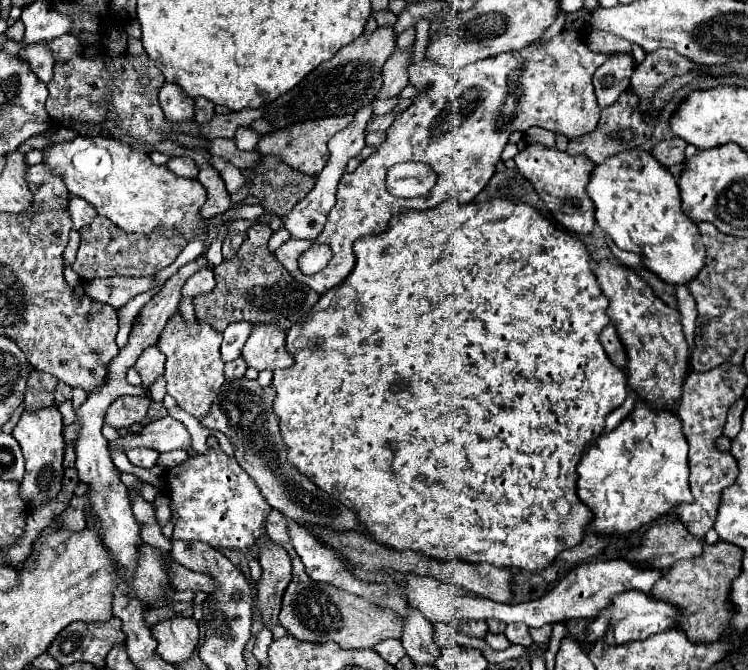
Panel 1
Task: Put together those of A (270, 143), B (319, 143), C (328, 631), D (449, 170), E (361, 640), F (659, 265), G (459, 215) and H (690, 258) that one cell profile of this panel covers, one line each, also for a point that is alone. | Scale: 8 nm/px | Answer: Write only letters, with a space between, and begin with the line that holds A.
A B
C E
D
F H
G

